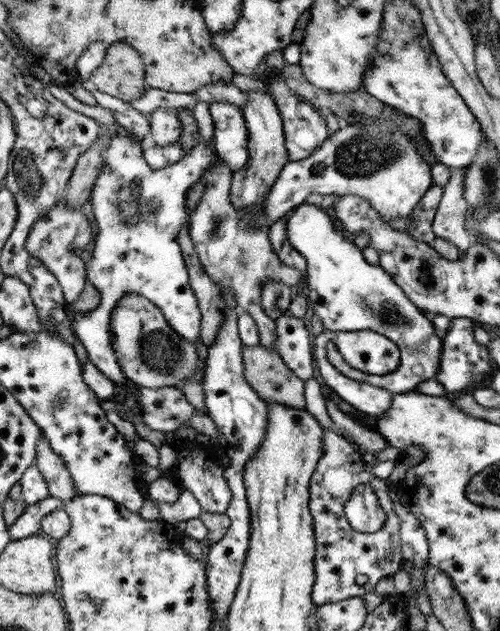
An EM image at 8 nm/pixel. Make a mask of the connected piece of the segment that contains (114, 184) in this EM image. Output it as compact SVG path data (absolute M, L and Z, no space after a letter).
M115 134L103 152L104 162L100 174L95 180L94 188L89 196L92 212L96 221L96 236L93 242L92 257L87 261L87 280L101 293L100 304L82 316L71 320L71 325L80 342L84 345L87 358L94 366L105 374L118 386L119 383L128 383L123 373L122 363L116 357L112 337L112 312L128 293L138 293L144 298L151 299L163 314L170 325L178 331L188 342L196 342L200 332L199 302L196 302L195 292L190 288L186 259L183 257L178 234L184 227L188 227L194 210L186 209L186 194L189 188L202 178L203 174L215 165L216 151L210 142L199 143L188 154L176 163L166 168L152 167L145 158L146 144L129 137L120 137Z

